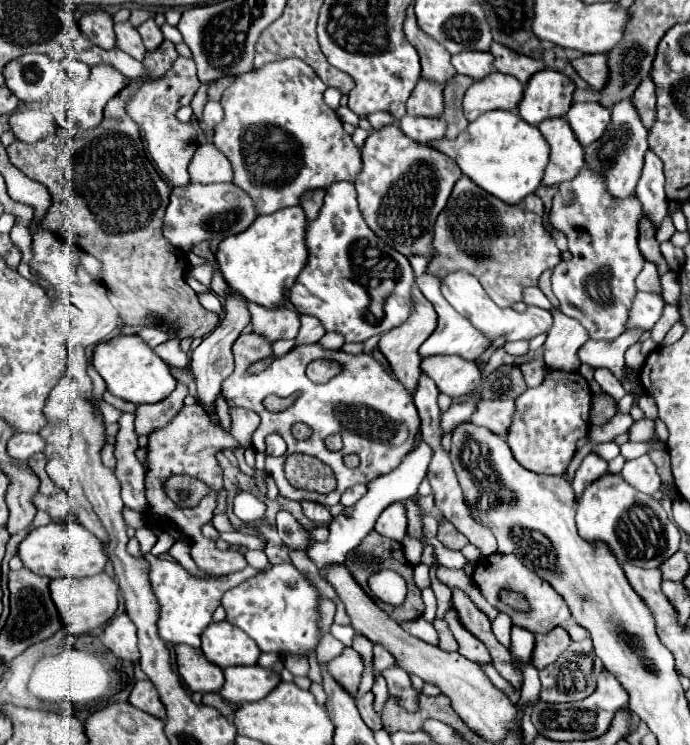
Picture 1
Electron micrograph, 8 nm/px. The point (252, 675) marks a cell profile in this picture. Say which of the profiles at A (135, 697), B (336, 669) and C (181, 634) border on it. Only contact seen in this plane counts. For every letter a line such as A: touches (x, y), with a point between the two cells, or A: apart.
A: apart
B: apart
C: apart

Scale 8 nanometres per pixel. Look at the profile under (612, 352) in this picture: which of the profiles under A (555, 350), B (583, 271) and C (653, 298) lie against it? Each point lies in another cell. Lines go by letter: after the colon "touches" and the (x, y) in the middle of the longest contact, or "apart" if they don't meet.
A: touches (579, 350)
B: touches (607, 342)
C: touches (635, 327)

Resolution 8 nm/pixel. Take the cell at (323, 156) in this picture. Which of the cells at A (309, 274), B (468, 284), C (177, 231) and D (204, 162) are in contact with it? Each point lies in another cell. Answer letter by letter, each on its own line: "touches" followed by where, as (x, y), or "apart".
A: touches (340, 180)
B: apart
C: touches (247, 195)
D: touches (224, 156)

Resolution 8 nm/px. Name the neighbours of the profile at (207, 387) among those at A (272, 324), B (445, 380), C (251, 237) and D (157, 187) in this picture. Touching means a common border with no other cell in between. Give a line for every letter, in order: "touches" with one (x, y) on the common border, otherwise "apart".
A: touches (248, 312)
B: apart
C: touches (239, 295)
D: touches (212, 331)

